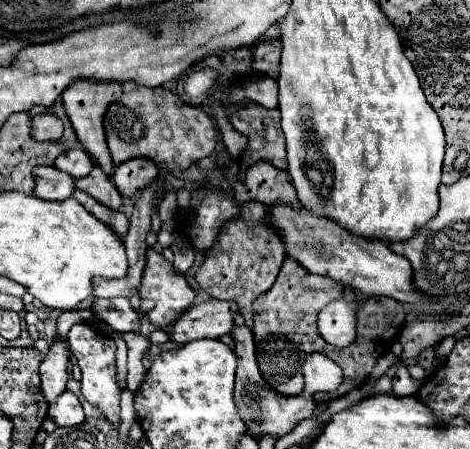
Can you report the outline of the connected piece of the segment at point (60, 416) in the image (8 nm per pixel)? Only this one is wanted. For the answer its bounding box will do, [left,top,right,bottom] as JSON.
[49,392,85,426]

